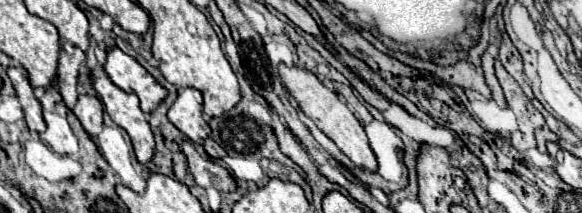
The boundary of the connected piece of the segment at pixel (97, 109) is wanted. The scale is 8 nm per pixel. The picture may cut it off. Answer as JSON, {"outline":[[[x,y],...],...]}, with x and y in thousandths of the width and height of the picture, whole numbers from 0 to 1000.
{"outline":[[[139,446],[125,502],[125,531],[156,643],[167,643],[174,624],[174,606],[177,606],[177,493],[170,484],[170,465],[163,465],[160,446]]]}

